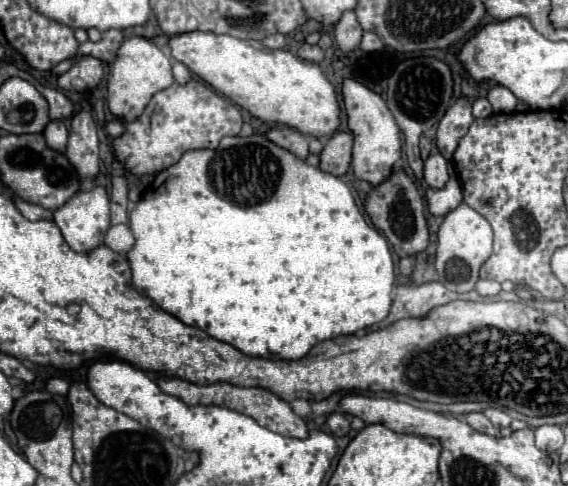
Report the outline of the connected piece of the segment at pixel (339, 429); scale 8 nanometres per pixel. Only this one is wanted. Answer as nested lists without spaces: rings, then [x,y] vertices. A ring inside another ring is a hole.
[[[332,412],[328,418],[326,418],[326,426],[330,428],[330,432],[334,436],[346,436],[348,430],[350,430],[350,422],[346,420],[344,414],[340,412]]]

